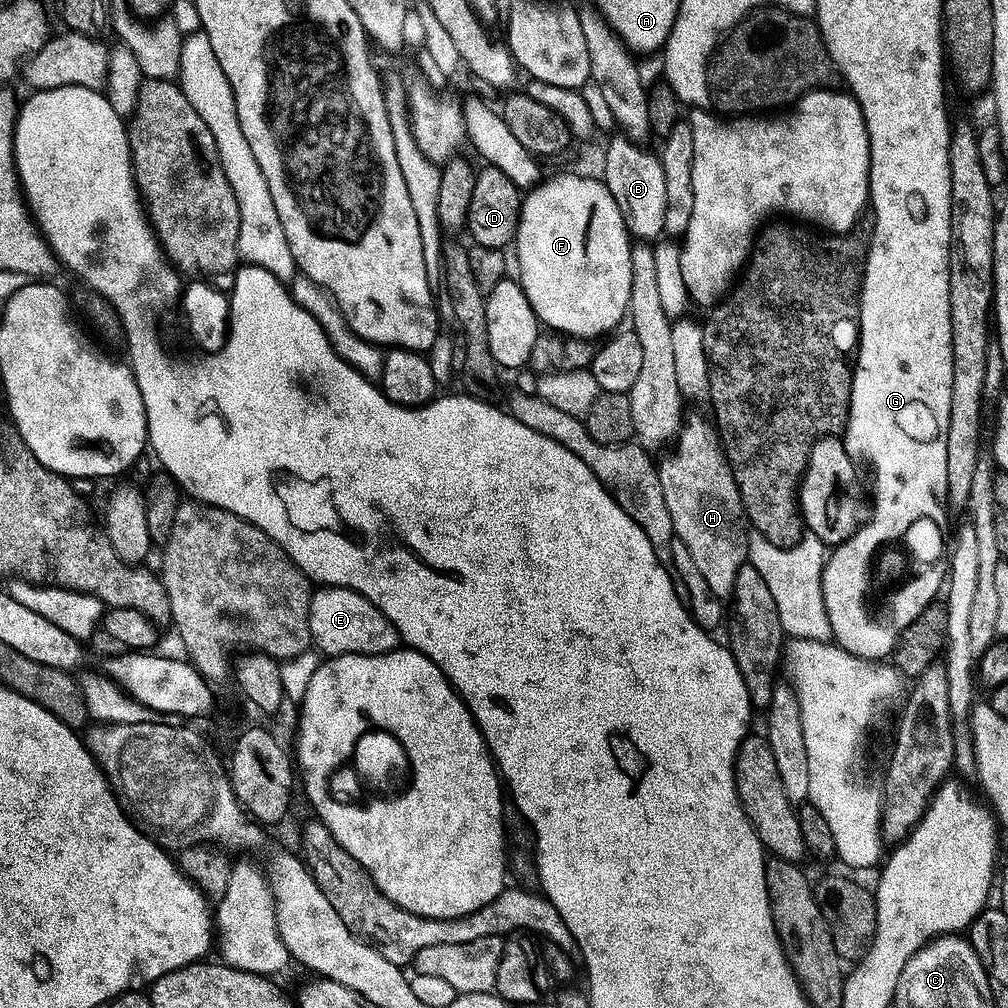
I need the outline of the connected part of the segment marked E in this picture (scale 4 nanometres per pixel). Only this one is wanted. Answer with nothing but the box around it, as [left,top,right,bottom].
[310,586,402,658]

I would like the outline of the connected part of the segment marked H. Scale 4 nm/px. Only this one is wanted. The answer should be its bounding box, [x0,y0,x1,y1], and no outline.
[659,416,749,601]

